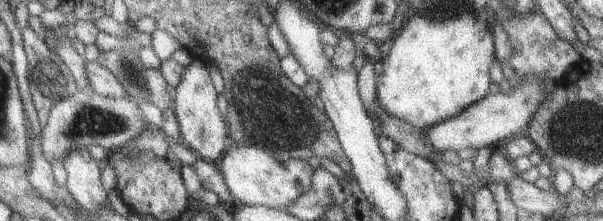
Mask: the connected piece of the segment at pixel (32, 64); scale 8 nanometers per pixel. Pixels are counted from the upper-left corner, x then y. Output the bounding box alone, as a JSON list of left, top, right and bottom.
[22,28,77,129]

